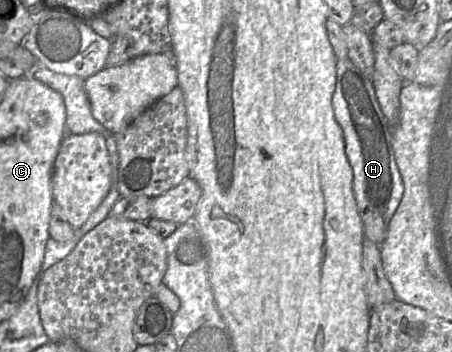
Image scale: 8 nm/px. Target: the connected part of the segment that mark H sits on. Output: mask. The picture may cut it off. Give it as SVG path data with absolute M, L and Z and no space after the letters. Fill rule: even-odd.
M349 58L337 59L332 105L343 131L345 153L353 169L353 192L363 221L364 236L380 246L403 196L404 185L392 147L390 127L371 79Z

